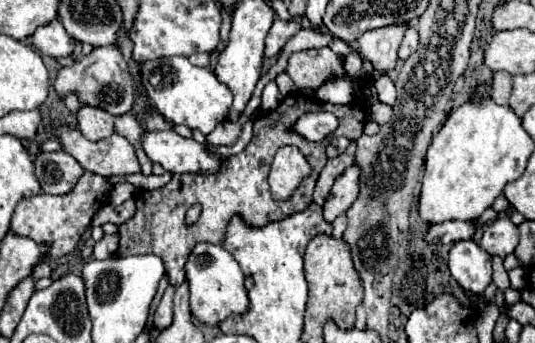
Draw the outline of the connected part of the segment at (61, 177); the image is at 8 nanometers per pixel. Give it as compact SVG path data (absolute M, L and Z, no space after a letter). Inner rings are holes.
M40 152L34 160L36 176L46 194L66 194L82 176L80 164L66 152Z

